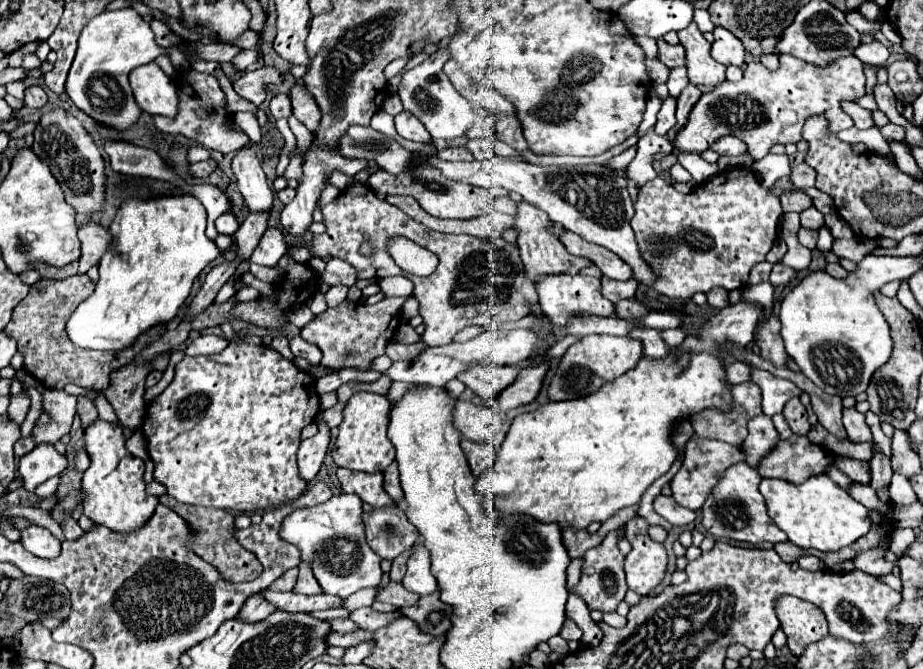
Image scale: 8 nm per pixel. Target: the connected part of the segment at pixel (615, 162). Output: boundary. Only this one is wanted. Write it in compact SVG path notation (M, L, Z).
M630 146L626 152L622 152L620 156L614 156L612 160L610 160L610 166L612 168L616 168L616 170L620 170L620 168L626 168L632 160L634 160L634 156L636 156L636 146Z

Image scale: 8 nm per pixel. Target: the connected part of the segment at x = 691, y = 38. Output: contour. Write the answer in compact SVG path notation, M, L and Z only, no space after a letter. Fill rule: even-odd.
M694 22L688 28L680 30L678 38L686 50L686 68L688 68L688 78L692 84L716 88L720 82L726 80L724 76L726 66L718 64L710 56L710 42L698 32Z

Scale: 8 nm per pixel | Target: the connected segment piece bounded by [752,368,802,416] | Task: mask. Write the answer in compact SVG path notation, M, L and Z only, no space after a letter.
M752 368L752 382L756 382L762 388L762 412L766 416L774 416L780 414L784 404L794 398L800 396L800 388L796 384L792 384L790 380L782 380L772 376L770 372Z

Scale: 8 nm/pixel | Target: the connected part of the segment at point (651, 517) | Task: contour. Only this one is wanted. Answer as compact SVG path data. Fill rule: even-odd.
M682 460L680 462L674 462L674 466L668 470L668 474L664 474L660 480L656 480L646 492L644 492L642 496L642 502L640 502L640 516L646 520L646 522L650 522L650 526L659 525L664 527L667 531L670 531L672 525L666 521L663 517L658 515L653 508L654 498L660 494L660 490L662 490L662 486L664 484L668 484L672 478L674 478L674 474L678 472L678 468L680 468L680 464L682 464Z

